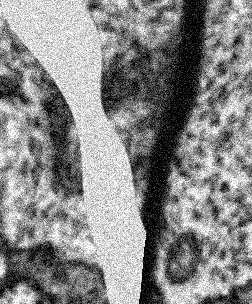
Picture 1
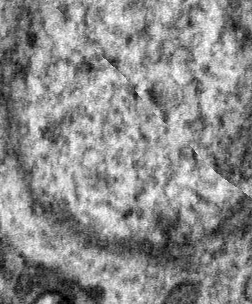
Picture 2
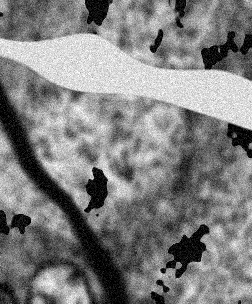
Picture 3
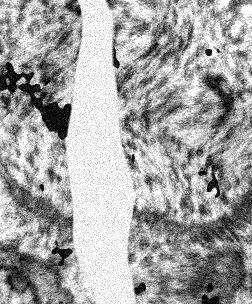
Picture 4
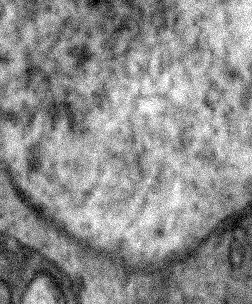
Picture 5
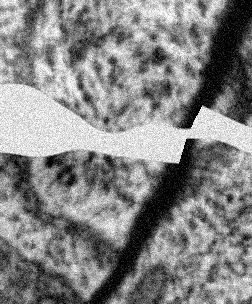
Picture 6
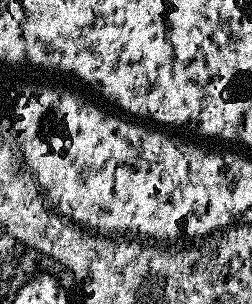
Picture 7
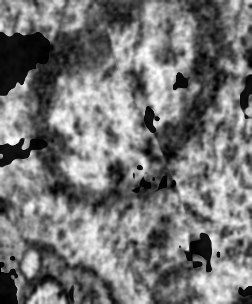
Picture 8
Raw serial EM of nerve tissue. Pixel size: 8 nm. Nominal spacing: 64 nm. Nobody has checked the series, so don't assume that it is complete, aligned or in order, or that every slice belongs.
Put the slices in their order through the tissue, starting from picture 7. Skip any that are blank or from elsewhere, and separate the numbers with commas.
7, 5, 4, 2, 6, 3, 8, 1

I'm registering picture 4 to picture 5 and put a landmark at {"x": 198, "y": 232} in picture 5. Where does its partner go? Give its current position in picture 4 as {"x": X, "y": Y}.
{"x": 228, "y": 217}

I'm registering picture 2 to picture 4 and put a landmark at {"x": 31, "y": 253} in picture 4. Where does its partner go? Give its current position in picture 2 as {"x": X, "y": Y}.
{"x": 71, "y": 278}

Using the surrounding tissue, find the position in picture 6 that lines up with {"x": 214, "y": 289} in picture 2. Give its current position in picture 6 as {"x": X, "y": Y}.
{"x": 179, "y": 280}

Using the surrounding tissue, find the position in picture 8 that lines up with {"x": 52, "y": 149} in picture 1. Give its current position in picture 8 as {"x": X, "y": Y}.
{"x": 55, "y": 152}

